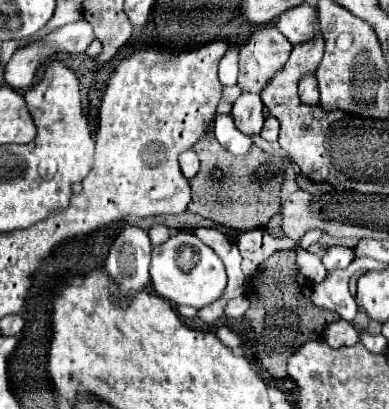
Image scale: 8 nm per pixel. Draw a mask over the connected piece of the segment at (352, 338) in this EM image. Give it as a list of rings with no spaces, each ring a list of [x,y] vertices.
[[[338,320],[334,324],[330,324],[324,332],[324,340],[332,346],[332,348],[340,348],[340,346],[352,346],[360,340],[358,332],[354,330],[352,324],[348,324],[346,320]]]

